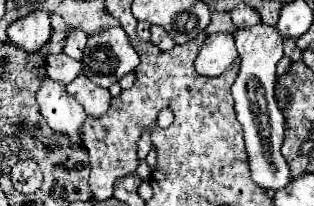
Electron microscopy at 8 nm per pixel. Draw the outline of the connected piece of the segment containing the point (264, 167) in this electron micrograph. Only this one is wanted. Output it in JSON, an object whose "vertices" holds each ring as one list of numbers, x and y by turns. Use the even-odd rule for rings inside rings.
{"vertices":[[256,25,250,29,240,29,234,33,236,49,240,53,240,71,232,85,236,119,242,125,246,153,250,157,250,177,256,185,268,189,280,189,290,183,290,169,286,159,280,153,282,137,284,137,284,117,274,99,274,83,276,83,276,63,282,53,282,39,276,27],[254,149,254,153,250,151]]}

